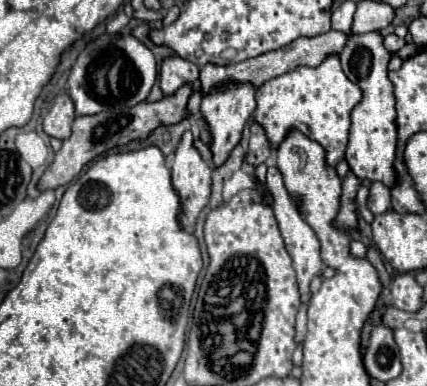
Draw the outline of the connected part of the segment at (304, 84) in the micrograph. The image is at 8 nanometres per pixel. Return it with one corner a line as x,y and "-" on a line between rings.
338,54
326,56
326,60
316,66
298,66
282,76
276,76
256,90
256,112
254,122
258,122
272,148
276,150
282,140
292,132
300,130
310,140
318,142
326,150
326,164
336,166
346,152
348,132
350,132
350,110
360,102
362,90
352,84
340,68

